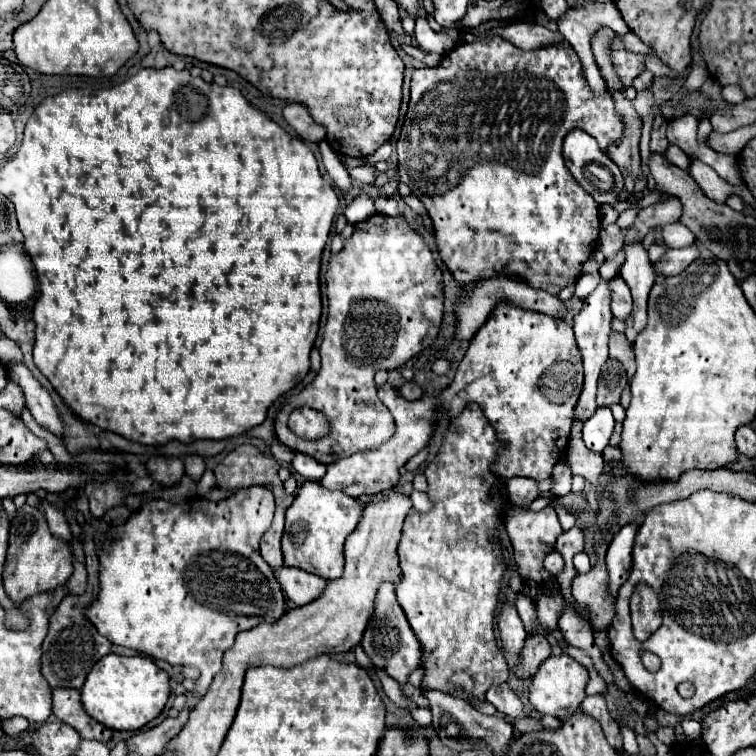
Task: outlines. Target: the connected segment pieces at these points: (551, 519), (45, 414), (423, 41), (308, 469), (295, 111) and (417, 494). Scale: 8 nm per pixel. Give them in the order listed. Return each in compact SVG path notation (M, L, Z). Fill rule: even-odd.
M513 505L507 512L504 523L508 537L511 543L513 543L515 561L519 565L519 573L523 577L531 577L535 583L543 585L543 581L549 577L549 573L543 569L543 557L549 551L553 551L555 539L561 535L561 525L559 525L555 509L547 506L539 512L533 512Z
M13 361L9 365L9 379L13 379L17 385L21 385L23 393L25 393L25 405L27 409L33 413L35 421L45 427L47 431L51 431L57 437L65 435L65 425L61 421L61 415L55 409L55 403L51 399L51 395L47 393L47 389L43 389L37 379L29 373L29 369L19 363Z
M417 17L415 21L417 21L417 25L415 25L415 39L417 39L417 45L425 53L431 53L431 51L447 53L458 42L459 37L445 37L443 34L435 33L429 27L427 19L423 19L423 17Z
M295 453L295 455L293 455L291 467L293 467L297 473L301 473L303 477L307 477L307 479L317 479L317 481L319 481L319 477L323 477L323 473L325 473L325 465L323 465L323 463L315 461L313 457L303 455L303 453Z
M287 103L283 107L283 117L297 131L297 135L303 137L305 141L319 143L319 141L325 139L325 129L313 121L313 117L309 115L305 105L301 105L301 103Z
M413 489L413 493L409 495L409 499L411 499L411 503L413 503L413 509L417 509L417 511L427 511L427 509L431 509L431 503L427 501L427 495L421 493L421 491L415 491L415 489Z

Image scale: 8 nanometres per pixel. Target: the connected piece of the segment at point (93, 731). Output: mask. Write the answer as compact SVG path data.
M53 689L53 715L57 715L63 723L77 729L83 739L95 739L107 743L111 739L111 729L93 721L83 705L77 689Z

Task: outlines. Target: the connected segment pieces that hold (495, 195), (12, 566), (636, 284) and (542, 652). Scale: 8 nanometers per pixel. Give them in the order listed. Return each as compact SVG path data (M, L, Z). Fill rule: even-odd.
M479 37L475 43L461 43L455 49L451 49L437 67L415 69L413 79L411 79L409 119L403 123L403 135L397 141L399 181L409 185L409 189L427 207L427 213L429 213L429 217L433 221L433 227L435 227L435 243L437 243L437 249L441 253L441 259L445 261L445 265L449 267L453 277L461 283L461 287L467 287L469 283L473 283L477 279L495 277L497 269L499 271L507 271L509 269L511 273L519 273L519 275L523 275L527 279L527 283L531 287L537 287L537 289L543 289L543 291L549 291L549 293L555 293L555 295L563 287L571 285L577 279L581 265L595 251L595 245L597 245L597 239L599 239L599 231L601 231L601 217L599 217L599 205L575 181L571 171L565 167L565 161L563 161L563 155L561 155L563 139L575 127L577 129L585 129L591 135L595 135L595 139L599 141L603 151L607 151L607 145L611 141L617 141L621 137L621 131L623 131L623 125L619 123L619 115L617 115L617 111L613 107L611 95L601 97L601 99L593 97L593 93L591 93L591 89L589 89L589 85L587 85L587 81L583 77L583 69L581 69L579 57L569 45L553 45L553 47L541 49L537 53L527 53L527 51L521 51L519 47L515 47L513 43L509 43L503 37L493 37L493 39ZM489 225L505 225L505 235L489 231Z
M23 505L21 509L17 509L11 521L9 551L7 551L7 561L3 569L3 587L9 599L19 605L19 601L31 595L53 591L57 585L67 583L71 575L73 575L71 547L67 541L55 537L49 531L43 511L31 505Z
M631 225L625 233L625 245L623 245L625 263L621 265L621 271L619 271L619 277L629 285L633 295L633 313L625 321L627 325L625 337L629 339L629 343L635 341L637 333L647 323L647 297L655 283L655 273L647 257L647 249L637 239L637 235L639 231Z
M535 633L525 639L525 649L521 653L521 661L517 667L519 677L531 677L537 667L551 655L551 645L545 633Z

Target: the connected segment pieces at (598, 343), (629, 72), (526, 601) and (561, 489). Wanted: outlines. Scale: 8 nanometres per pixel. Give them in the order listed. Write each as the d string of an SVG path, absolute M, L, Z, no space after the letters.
M601 279L599 285L595 287L595 291L585 299L583 309L575 315L575 337L579 343L579 351L583 355L583 367L585 367L585 387L583 393L579 397L579 403L575 407L575 415L573 419L587 419L591 417L591 413L595 413L597 405L595 405L595 391L597 391L597 377L601 367L605 365L605 361L609 359L609 335L611 335L611 321L613 321L613 313L611 313L611 289L609 289L607 279Z
M615 37L613 41L613 63L617 67L617 73L623 81L623 85L631 85L631 81L643 71L643 55L635 55L635 53L627 53L621 47L621 39Z
M521 593L519 599L517 599L517 603L515 603L515 607L519 611L519 617L525 623L525 629L529 633L535 633L537 631L537 625L535 625L535 603L533 603L533 599L529 599L527 595Z
M565 453L561 455L561 461L553 469L553 479L555 479L555 485L551 489L553 495L563 497L563 495L567 495L571 491L571 471L565 465Z

